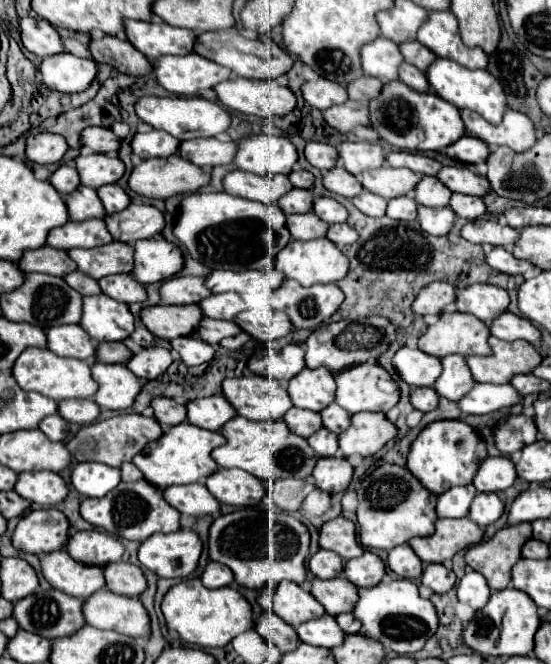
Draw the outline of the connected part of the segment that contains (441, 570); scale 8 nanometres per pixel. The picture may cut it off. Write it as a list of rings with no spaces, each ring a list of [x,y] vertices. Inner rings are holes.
[[[432,563],[432,565],[424,567],[422,585],[430,587],[434,593],[446,593],[454,587],[454,583],[456,583],[454,571],[444,567],[442,563]]]

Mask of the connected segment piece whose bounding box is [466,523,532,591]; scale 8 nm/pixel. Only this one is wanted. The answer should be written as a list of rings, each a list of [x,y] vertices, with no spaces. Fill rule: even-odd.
[[[532,525],[504,527],[490,541],[482,541],[468,549],[466,563],[482,573],[492,591],[502,591],[510,585],[510,571],[522,557],[522,545],[532,539]]]

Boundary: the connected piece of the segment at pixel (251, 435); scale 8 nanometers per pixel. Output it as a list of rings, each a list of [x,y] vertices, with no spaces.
[[[234,417],[228,421],[222,431],[226,445],[212,451],[214,461],[224,469],[242,469],[262,481],[280,481],[280,479],[306,479],[312,475],[318,455],[312,451],[308,441],[288,429],[288,425],[278,421],[248,421],[244,417]]]

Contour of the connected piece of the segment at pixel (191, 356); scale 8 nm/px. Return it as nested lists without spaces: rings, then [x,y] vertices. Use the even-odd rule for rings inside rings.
[[[188,335],[188,337],[178,337],[172,343],[172,349],[180,355],[180,359],[192,367],[192,365],[202,365],[206,361],[210,361],[214,357],[214,347],[208,345],[206,341],[194,337],[194,335]]]

